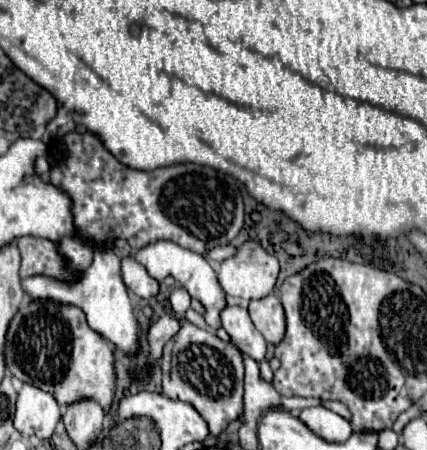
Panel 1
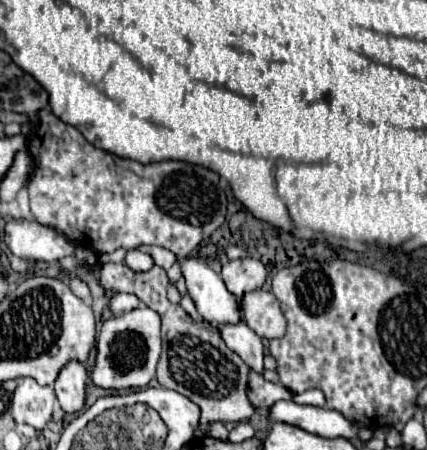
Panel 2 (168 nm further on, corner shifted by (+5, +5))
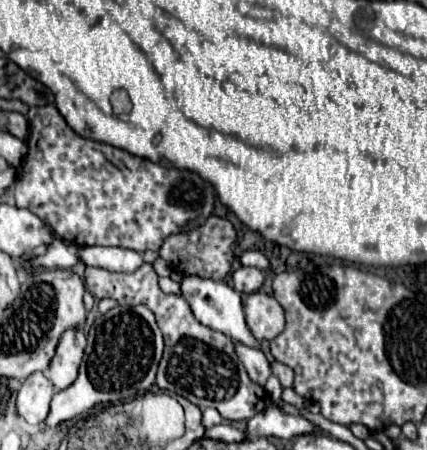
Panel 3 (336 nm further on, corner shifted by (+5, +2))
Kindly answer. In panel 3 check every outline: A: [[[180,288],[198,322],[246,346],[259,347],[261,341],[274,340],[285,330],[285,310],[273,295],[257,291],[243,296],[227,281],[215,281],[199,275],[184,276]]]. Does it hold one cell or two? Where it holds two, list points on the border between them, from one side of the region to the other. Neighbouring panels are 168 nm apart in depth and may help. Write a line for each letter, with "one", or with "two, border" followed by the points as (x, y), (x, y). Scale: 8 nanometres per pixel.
A: two, border (244, 296), (242, 302), (245, 322), (250, 333), (259, 342)

